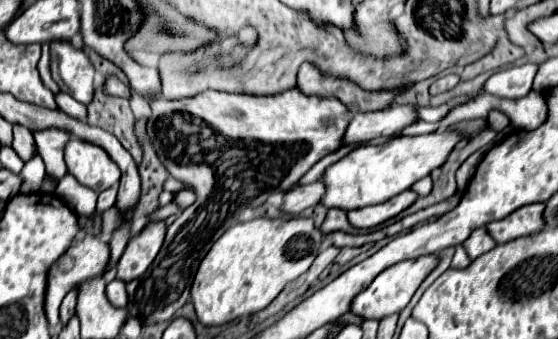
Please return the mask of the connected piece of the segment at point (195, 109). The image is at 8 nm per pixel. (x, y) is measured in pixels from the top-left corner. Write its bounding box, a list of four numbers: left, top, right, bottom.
[126,87,348,323]

